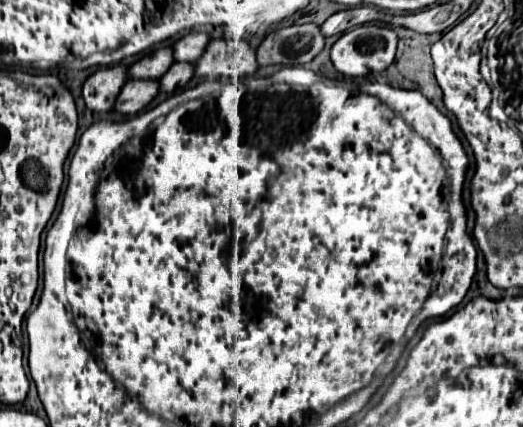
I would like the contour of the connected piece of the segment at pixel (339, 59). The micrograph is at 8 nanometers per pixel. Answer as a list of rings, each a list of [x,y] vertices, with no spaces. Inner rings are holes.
[[[361,25],[353,31],[347,31],[331,49],[331,61],[335,69],[343,75],[349,77],[363,77],[369,71],[383,71],[387,69],[397,51],[397,35],[391,27],[381,27],[381,25]]]

